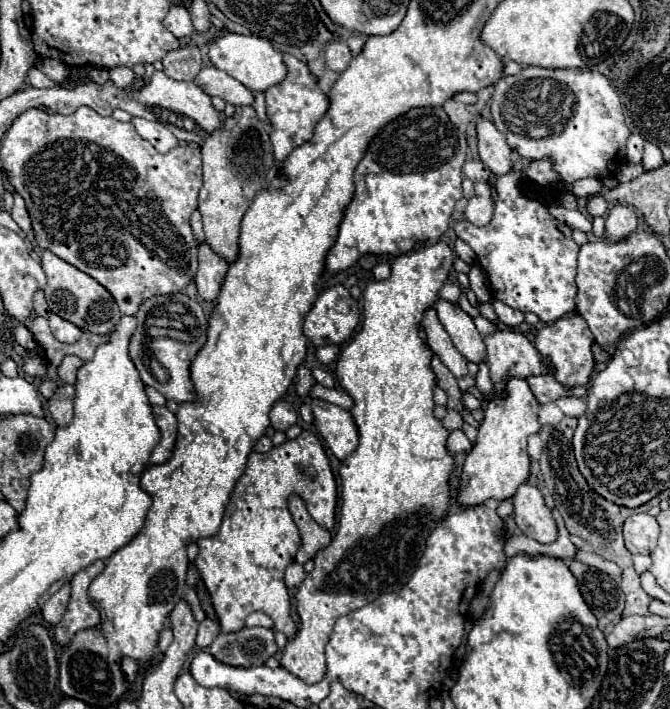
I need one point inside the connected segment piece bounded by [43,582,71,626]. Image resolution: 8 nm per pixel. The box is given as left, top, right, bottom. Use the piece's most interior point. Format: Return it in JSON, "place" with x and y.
{"place":[55,607]}

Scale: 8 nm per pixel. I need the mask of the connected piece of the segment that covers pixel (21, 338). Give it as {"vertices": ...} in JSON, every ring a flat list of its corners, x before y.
{"vertices":[[17,326,17,330,15,330,15,338,17,338,17,342,23,346,23,348,27,348,27,350,33,350,35,346,37,346,37,342,35,342,35,338,33,338,33,334,27,330,27,326]]}

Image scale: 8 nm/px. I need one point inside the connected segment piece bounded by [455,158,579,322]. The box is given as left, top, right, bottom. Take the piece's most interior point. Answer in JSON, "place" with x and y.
{"place":[529,258]}

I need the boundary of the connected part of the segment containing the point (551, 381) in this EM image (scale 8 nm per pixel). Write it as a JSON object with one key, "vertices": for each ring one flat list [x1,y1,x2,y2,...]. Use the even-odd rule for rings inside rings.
{"vertices":[[551,374,527,378,527,382,531,386,531,392,539,400,539,404,549,404,549,402,555,402,563,396,575,396,575,398,585,398,587,396,585,386,563,386]]}

